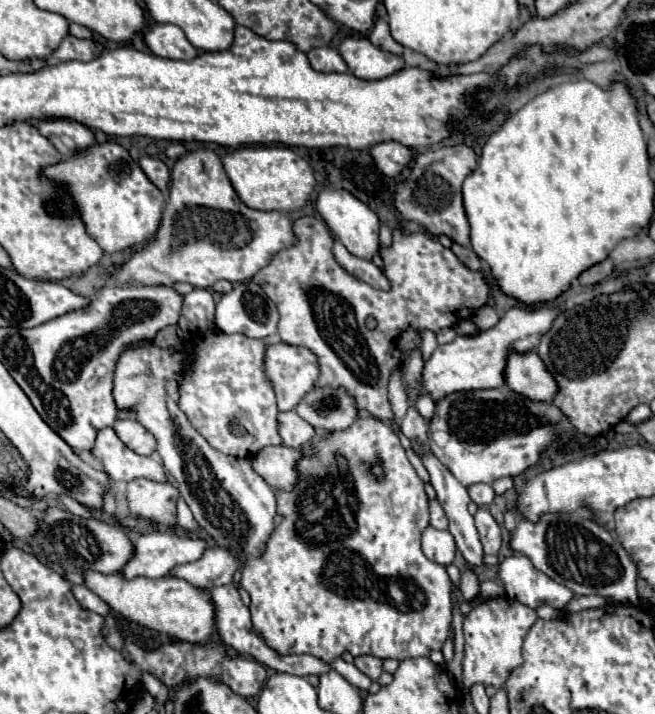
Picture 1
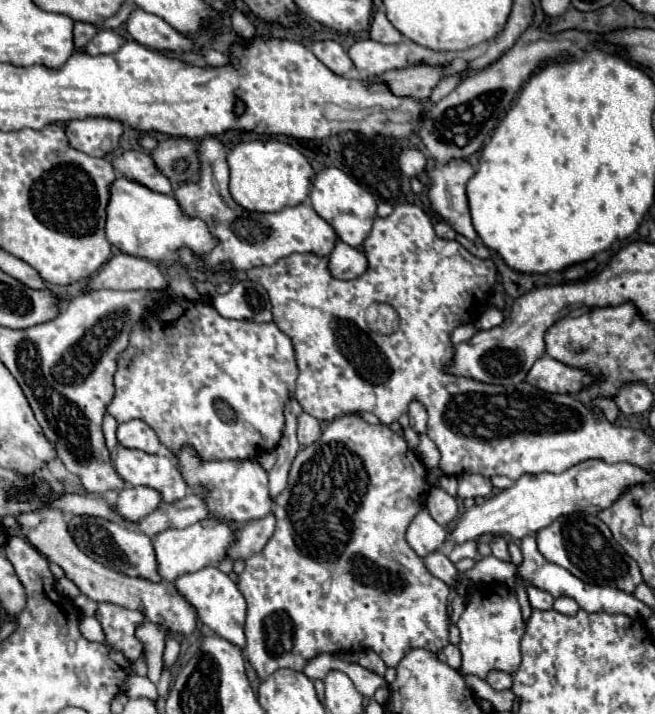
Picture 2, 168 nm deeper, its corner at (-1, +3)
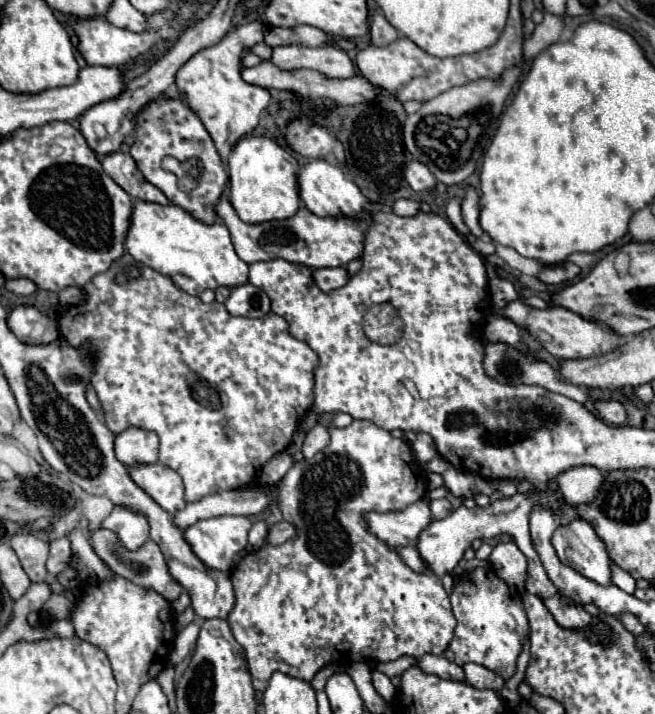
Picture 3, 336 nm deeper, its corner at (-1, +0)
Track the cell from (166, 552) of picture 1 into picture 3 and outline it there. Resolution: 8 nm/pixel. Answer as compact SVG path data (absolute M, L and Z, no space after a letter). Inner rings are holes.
M217 516L199 520L183 536L193 554L209 568L231 572L235 554L245 550L251 522L245 516Z

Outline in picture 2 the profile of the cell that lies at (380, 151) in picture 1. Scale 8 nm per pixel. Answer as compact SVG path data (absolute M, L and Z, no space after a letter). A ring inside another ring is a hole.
M403 149L403 153L399 155L399 167L407 177L417 177L417 175L425 173L427 159L417 149Z

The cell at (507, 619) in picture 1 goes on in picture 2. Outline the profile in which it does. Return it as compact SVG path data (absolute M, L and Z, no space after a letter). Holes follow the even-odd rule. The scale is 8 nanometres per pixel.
M487 583L471 587L467 593L465 611L459 617L457 627L461 631L461 643L459 643L463 655L461 673L485 679L485 675L491 669L507 673L515 673L519 669L521 663L519 643L525 633L525 625L515 591L503 587L503 583Z

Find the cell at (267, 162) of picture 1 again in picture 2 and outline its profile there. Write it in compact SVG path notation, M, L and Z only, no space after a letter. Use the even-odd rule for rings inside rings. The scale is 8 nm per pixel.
M255 139L239 143L227 157L231 169L231 197L247 211L275 213L303 203L309 195L313 167L289 143L277 139Z

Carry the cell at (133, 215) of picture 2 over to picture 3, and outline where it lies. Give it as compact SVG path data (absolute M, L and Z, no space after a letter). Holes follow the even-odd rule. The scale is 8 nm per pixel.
M137 200L125 236L125 250L135 262L169 276L179 290L191 296L201 296L205 288L215 290L219 286L233 288L245 284L249 274L249 266L235 254L225 224L205 224L177 204L161 206Z

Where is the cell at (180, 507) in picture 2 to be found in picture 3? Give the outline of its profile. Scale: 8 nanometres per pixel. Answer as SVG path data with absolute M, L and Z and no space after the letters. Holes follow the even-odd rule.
M353 420L351 426L347 428L335 428L335 426L329 426L329 434L331 434L331 442L325 450L321 450L319 454L315 454L311 460L299 460L295 462L289 472L279 480L279 484L271 486L271 488L257 488L257 486L247 486L247 488L239 488L239 490L223 490L223 492L215 492L215 494L209 494L201 500L195 500L195 502L187 502L187 506L183 510L179 510L175 516L173 516L173 524L181 530L185 530L187 526L193 526L197 520L203 520L203 518L213 518L213 516L225 516L225 514L239 514L239 508L257 508L257 512L265 510L269 504L271 504L271 496L277 496L277 502L279 502L279 508L283 512L283 520L293 524L295 526L295 536L291 540L287 540L285 544L279 544L279 546L263 546L261 550L257 552L249 552L237 566L235 570L231 572L231 582L233 582L233 588L235 588L235 608L231 610L227 622L231 626L231 632L235 636L235 640L243 646L245 650L245 656L247 656L247 666L249 666L249 672L253 676L253 686L257 690L265 690L267 688L267 682L271 678L273 672L283 672L287 676L295 676L295 678L301 678L305 682L311 682L311 678L315 676L317 670L321 670L323 666L327 664L349 664L349 662L393 662L397 660L399 656L425 656L425 654L435 654L435 656L443 656L453 640L453 634L455 634L455 616L451 612L451 604L449 604L449 596L443 588L443 582L439 576L433 576L433 574L417 574L413 572L405 562L403 558L393 550L389 548L383 540L375 538L375 534L369 532L369 526L367 526L367 520L365 520L365 514L367 512L379 512L379 514L385 514L385 512L399 512L399 510L405 510L407 506L415 504L419 498L423 498L427 494L427 474L425 470L421 468L421 464L417 462L411 446L403 440L397 440L393 438L387 430L375 426L373 422L369 420Z

